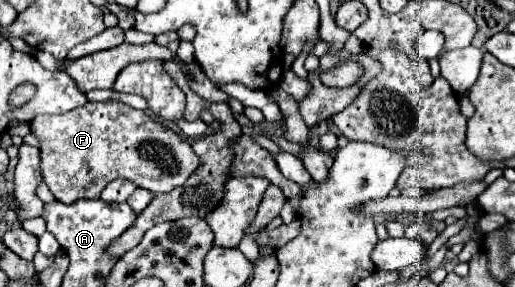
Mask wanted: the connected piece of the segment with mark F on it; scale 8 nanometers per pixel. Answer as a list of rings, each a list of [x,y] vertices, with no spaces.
[[[119,100],[105,102],[87,102],[85,106],[71,110],[65,116],[37,116],[31,122],[31,132],[41,142],[41,174],[49,190],[57,200],[71,204],[81,198],[99,198],[101,190],[115,178],[127,178],[135,182],[139,188],[151,190],[155,194],[171,192],[181,186],[193,170],[199,166],[199,158],[195,156],[191,144],[183,140],[173,130],[165,128],[161,122],[153,120],[143,110],[135,110],[129,104]]]

